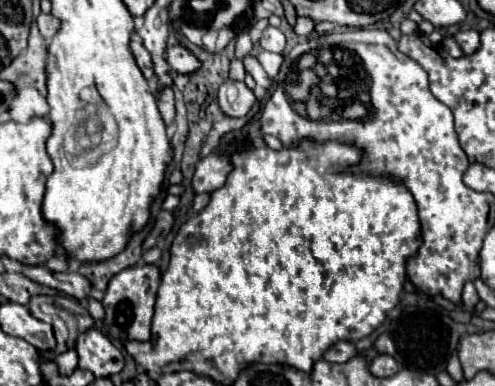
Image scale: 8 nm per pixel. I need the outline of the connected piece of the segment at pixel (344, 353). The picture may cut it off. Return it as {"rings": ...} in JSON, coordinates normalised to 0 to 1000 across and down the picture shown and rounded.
{"rings":[[[689,883],[689,889],[673,894],[673,899],[657,915],[661,935],[669,935],[669,940],[697,940],[697,935],[705,935],[705,930],[717,925],[717,920],[721,920],[717,889],[705,889],[705,883]]]}

